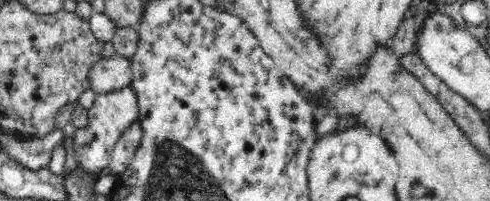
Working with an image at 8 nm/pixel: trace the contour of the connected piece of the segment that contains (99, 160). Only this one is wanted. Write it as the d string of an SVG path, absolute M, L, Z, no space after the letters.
M127 83L122 88L114 89L112 92L95 93L94 101L90 107L86 107L86 120L84 127L76 128L70 146L74 149L74 155L78 159L76 170L86 171L90 175L98 176L102 169L109 166L112 150L118 143L120 136L139 118L139 99Z

